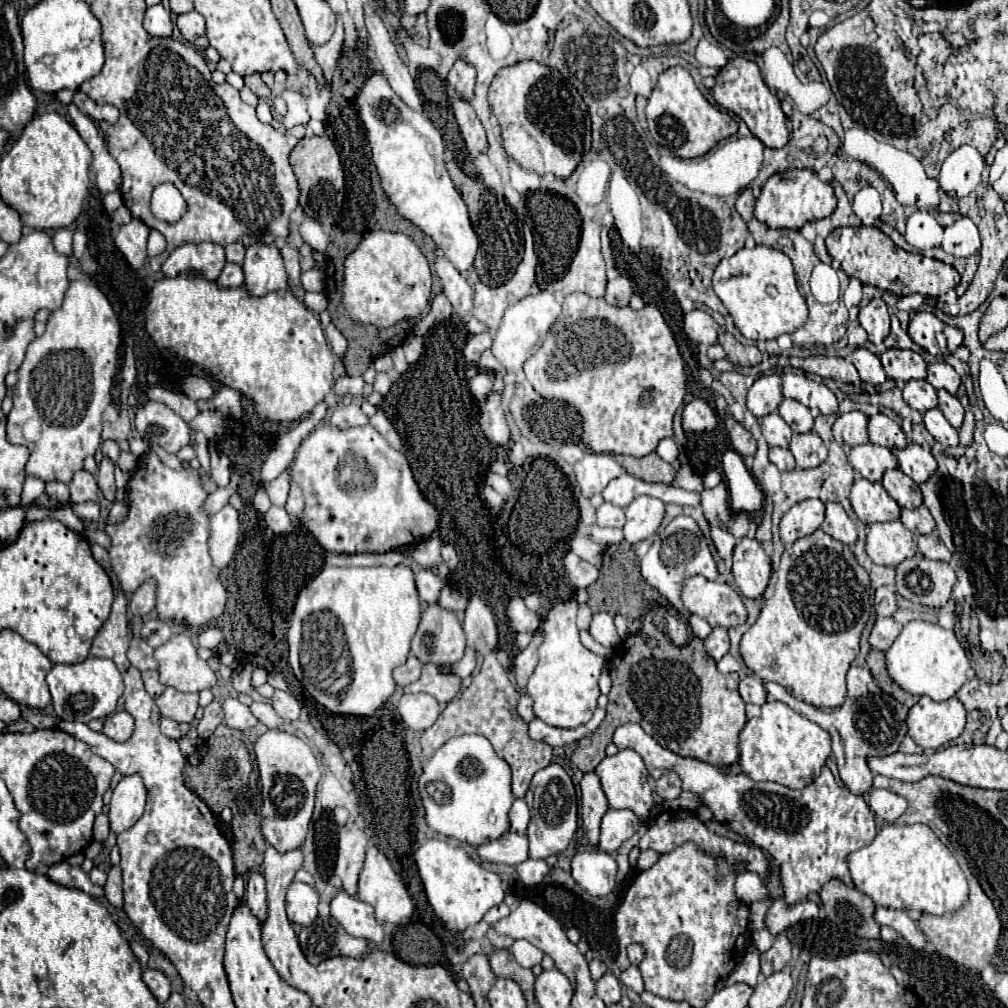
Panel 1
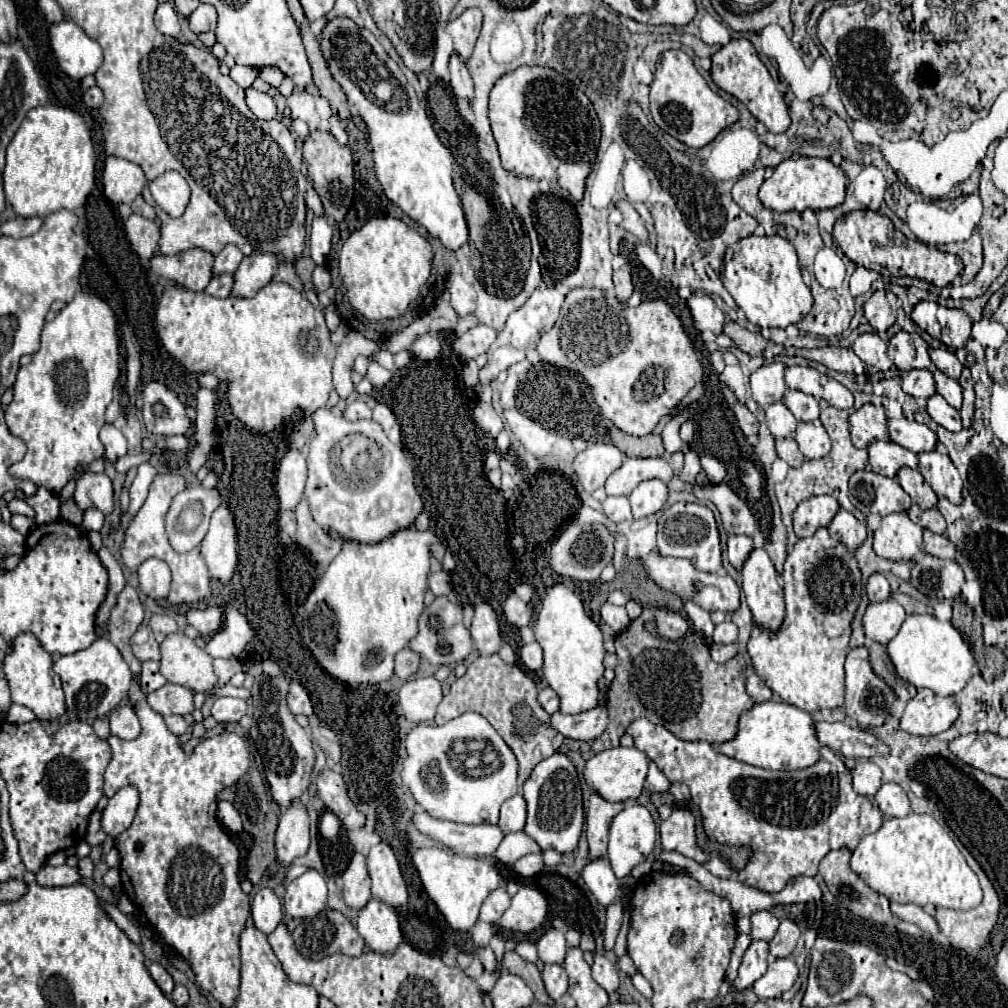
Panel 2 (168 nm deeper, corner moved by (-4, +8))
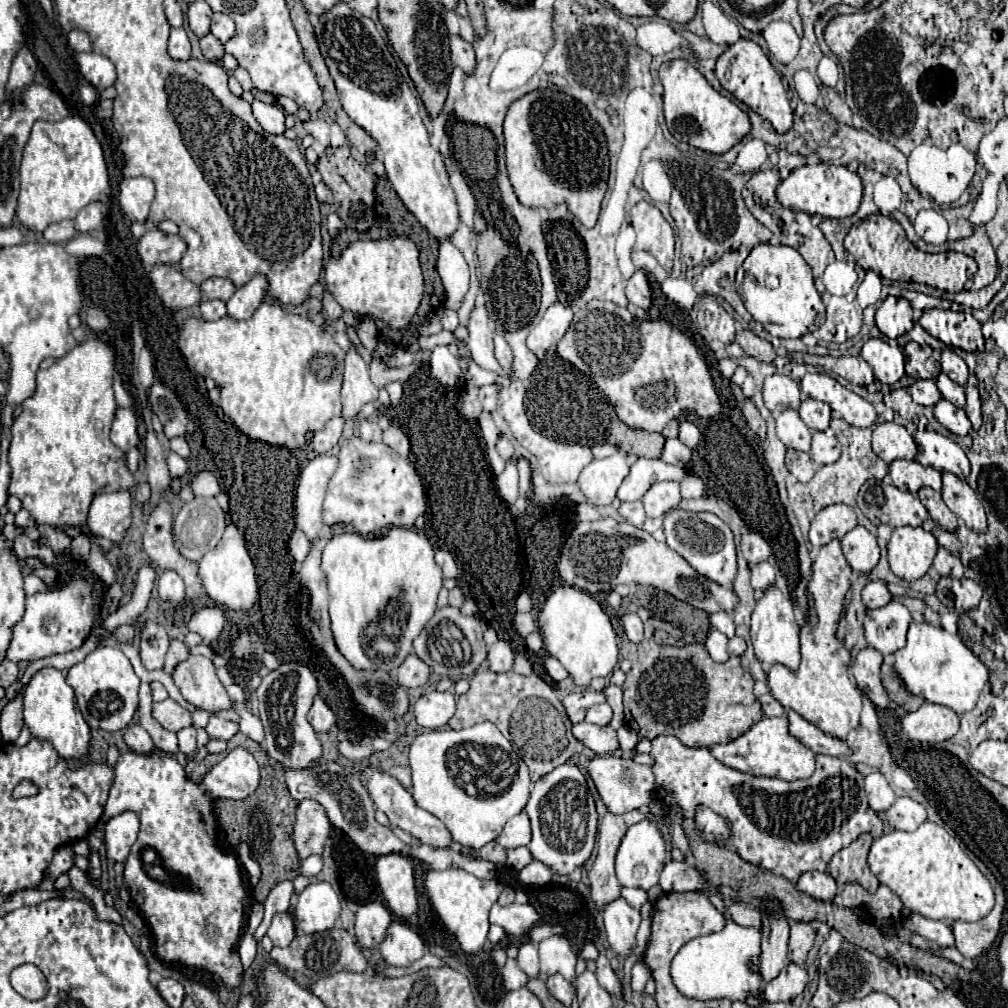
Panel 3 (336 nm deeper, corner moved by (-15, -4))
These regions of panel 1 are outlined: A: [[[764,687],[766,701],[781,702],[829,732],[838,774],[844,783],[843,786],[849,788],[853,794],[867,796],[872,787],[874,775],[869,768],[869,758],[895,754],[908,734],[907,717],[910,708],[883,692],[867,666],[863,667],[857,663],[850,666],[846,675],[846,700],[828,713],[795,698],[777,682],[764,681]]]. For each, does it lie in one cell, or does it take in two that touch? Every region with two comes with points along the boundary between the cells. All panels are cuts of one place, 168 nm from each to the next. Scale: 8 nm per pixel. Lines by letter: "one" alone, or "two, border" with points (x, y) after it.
A: one

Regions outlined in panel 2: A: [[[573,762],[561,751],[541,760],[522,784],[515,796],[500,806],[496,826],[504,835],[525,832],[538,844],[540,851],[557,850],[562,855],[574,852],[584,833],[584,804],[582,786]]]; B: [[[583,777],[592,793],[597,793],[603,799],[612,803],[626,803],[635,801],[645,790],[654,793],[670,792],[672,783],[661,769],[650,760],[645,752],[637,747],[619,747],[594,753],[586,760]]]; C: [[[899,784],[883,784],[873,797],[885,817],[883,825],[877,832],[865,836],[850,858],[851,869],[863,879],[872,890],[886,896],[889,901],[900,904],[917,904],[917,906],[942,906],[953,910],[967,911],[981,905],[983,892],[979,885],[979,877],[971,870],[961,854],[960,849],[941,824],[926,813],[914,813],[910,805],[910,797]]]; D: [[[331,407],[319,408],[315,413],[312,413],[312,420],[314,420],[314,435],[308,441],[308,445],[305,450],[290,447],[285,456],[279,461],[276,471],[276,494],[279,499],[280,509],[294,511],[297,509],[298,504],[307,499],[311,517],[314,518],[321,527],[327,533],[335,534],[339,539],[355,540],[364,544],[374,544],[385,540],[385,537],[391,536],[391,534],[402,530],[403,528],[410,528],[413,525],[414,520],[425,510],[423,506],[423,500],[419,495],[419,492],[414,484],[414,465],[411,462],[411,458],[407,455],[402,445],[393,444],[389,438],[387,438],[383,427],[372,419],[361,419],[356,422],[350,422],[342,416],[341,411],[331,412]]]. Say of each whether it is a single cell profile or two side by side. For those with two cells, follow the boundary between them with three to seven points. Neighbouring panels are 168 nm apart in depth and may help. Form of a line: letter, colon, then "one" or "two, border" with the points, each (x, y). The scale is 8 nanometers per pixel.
A: two, border (521, 790), (521, 795), (525, 802), (525, 823), (522, 831)
B: two, border (649, 759), (644, 777), (644, 788)
C: two, border (912, 812), (907, 815), (888, 816), (885, 818)
D: two, border (306, 451), (307, 476), (303, 490), (304, 498)

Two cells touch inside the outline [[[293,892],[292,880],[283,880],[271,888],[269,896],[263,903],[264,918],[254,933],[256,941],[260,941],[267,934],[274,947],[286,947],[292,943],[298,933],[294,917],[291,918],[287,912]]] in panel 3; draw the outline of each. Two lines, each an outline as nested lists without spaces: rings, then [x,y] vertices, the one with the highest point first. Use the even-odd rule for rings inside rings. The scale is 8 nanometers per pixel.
[[[283,880],[271,888],[269,896],[267,896],[267,899],[263,903],[263,906],[265,907],[264,918],[254,933],[256,941],[260,941],[261,938],[267,934],[274,914],[288,911],[290,897],[293,895],[293,892],[294,884],[292,880]]]
[[[288,912],[274,914],[267,930],[267,936],[272,940],[274,947],[286,947],[292,943],[298,931],[295,929],[294,917]]]

